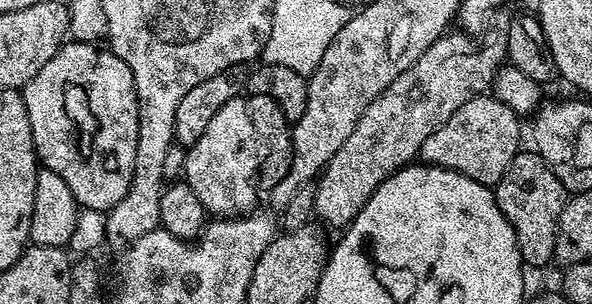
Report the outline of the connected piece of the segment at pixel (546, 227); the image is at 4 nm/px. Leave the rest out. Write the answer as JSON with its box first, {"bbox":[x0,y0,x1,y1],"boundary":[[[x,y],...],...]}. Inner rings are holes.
{"bbox":[494,149,566,268],"boundary":[[[521,149],[516,152],[514,161],[510,161],[506,173],[502,173],[496,182],[494,190],[498,209],[502,209],[506,221],[510,221],[514,229],[525,264],[529,268],[544,267],[548,262],[551,264],[556,253],[558,221],[566,202],[564,186],[562,181],[558,181],[554,169],[550,169],[535,150]]]}

